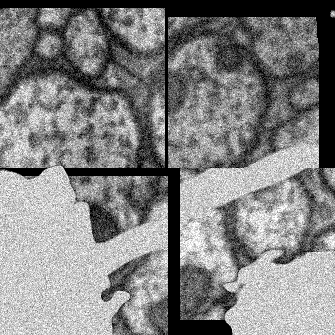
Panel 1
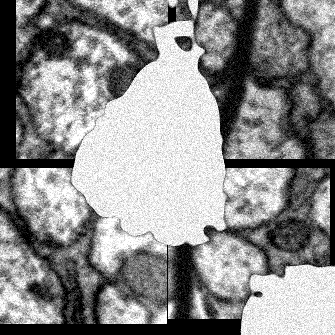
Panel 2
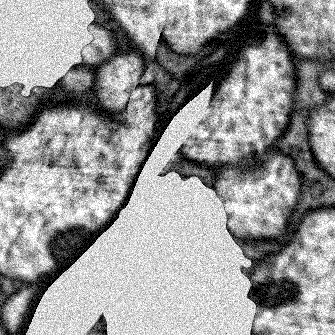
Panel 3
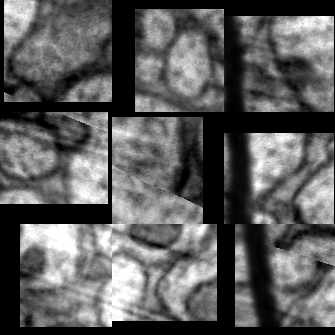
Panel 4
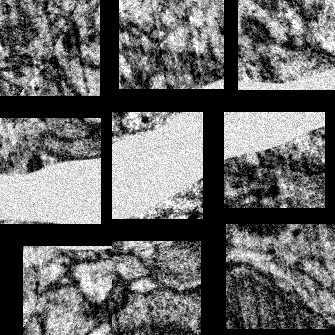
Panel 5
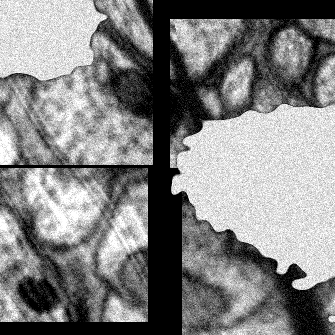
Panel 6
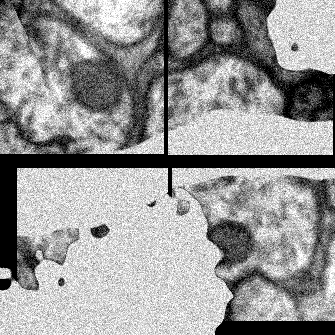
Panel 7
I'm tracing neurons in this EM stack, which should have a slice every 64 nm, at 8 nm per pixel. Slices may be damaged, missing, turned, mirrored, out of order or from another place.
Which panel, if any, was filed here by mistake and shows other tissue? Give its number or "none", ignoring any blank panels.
5

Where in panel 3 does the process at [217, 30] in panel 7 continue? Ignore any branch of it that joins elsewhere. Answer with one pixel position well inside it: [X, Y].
[78, 80]

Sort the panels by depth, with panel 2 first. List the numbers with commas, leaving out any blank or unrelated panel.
2, 1, 3, 6, 4, 7

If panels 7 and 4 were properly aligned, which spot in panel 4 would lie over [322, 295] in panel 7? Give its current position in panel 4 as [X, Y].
[79, 279]

